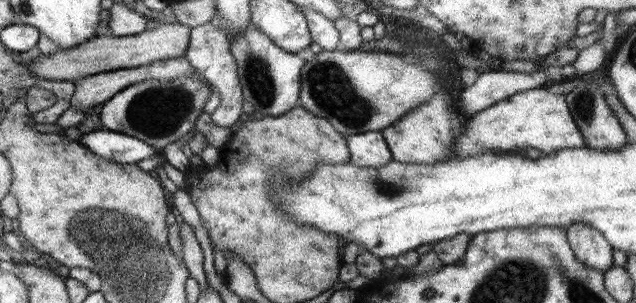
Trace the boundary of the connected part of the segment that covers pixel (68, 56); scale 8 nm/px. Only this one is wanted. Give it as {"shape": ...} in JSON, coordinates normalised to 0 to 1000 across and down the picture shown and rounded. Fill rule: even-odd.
{"shape":[[[283,73],[252,79],[237,99],[226,99],[214,116],[195,122],[173,119],[170,109],[159,119],[142,122],[134,142],[110,165],[90,165],[83,178],[63,182],[52,175],[47,201],[31,205],[47,244],[57,257],[85,267],[116,271],[126,257],[143,251],[151,238],[179,234],[184,228],[204,228],[223,215],[236,215],[255,195],[283,188],[297,149],[299,89]]]}

